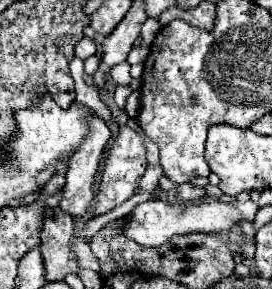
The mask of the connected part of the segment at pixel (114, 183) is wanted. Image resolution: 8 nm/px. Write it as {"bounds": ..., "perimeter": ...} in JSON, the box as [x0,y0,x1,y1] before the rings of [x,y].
{"bounds":[94,126,146,216],"perimeter":[[[120,126],[118,136],[108,150],[106,166],[104,166],[102,178],[98,182],[98,192],[94,198],[94,216],[106,214],[106,212],[114,210],[116,206],[120,206],[122,202],[126,202],[128,198],[132,198],[136,194],[136,188],[140,184],[144,170],[146,170],[146,148],[142,144],[142,138],[132,128]]]}

